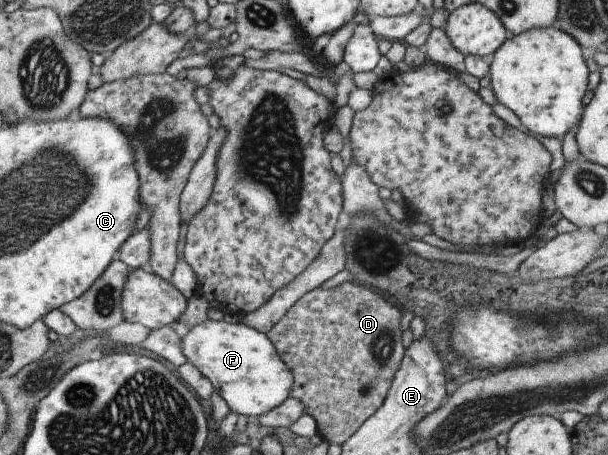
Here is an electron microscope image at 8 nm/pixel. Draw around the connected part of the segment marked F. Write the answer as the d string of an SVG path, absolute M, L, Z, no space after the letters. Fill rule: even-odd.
M206 320L193 325L180 337L180 351L186 362L210 381L232 413L256 417L288 398L292 387L290 369L280 361L266 334L243 323Z

